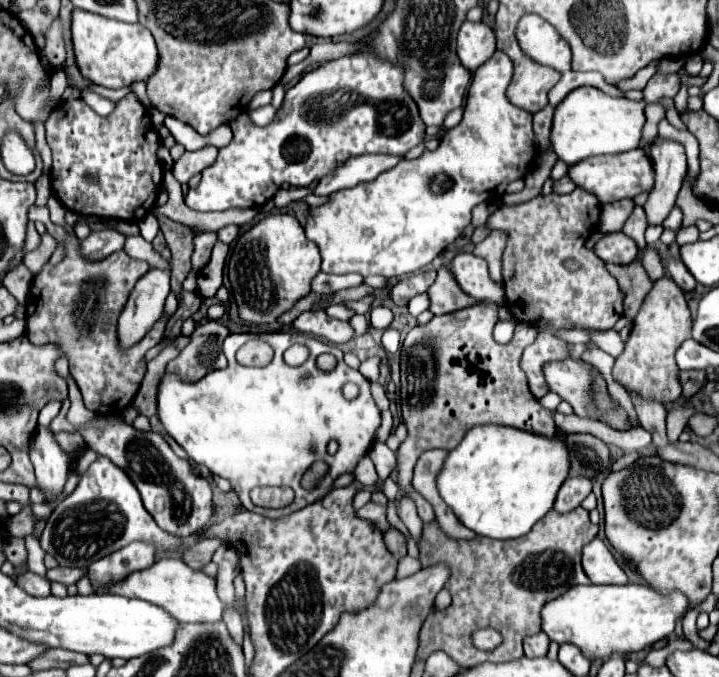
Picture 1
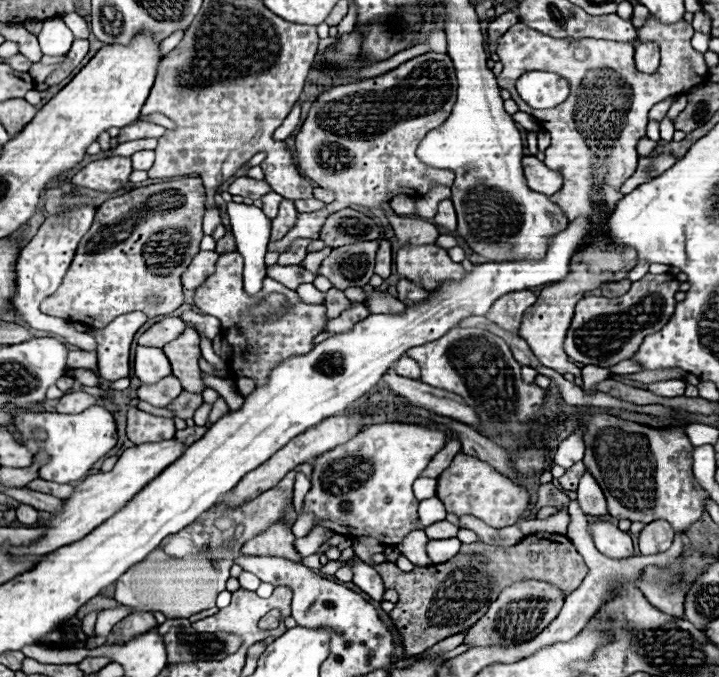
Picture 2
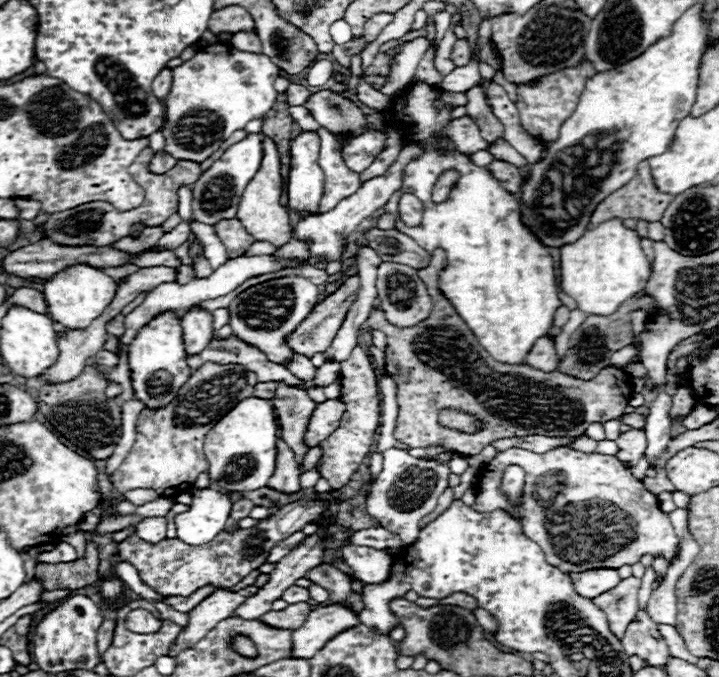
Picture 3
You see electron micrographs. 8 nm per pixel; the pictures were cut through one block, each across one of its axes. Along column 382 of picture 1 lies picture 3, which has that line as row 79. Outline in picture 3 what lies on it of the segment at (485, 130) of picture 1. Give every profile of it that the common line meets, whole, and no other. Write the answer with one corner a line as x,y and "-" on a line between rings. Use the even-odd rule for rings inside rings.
212,44
172,70
172,90
162,100
166,118
164,150
176,160
204,162
236,130
252,118
264,118
276,102
274,80
280,68
264,54
240,52
230,44

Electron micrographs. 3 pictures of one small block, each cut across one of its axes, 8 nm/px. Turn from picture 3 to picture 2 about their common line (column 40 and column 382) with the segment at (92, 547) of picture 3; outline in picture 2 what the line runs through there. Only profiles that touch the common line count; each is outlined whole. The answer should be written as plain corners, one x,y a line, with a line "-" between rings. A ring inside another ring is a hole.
532,534
526,536
522,542
518,542
512,548
492,548
486,544
462,544
460,552
450,558
448,562
442,564
432,564
426,568
414,568
412,572
402,572
396,564
392,562
384,562
384,564
376,564
374,566
378,570
378,574
382,576
384,588
394,588
400,594
400,600
396,602
396,608
390,612
390,618
394,620
400,636
402,636
402,644
404,644
404,652
406,656
416,656
426,652
430,646
434,646
436,642
458,634
462,630
466,630
468,626
476,624
488,610
490,602
494,602
494,598
498,598
498,594
502,592
502,588
526,580
526,578
538,578
544,582
550,582
554,586
558,586
560,590
564,590
566,594
570,594
572,590
576,590
580,586
580,582
588,576
588,566
584,562
584,558
578,554
576,546
562,534
-
472,554
482,554
488,558
488,564
478,564
472,560

